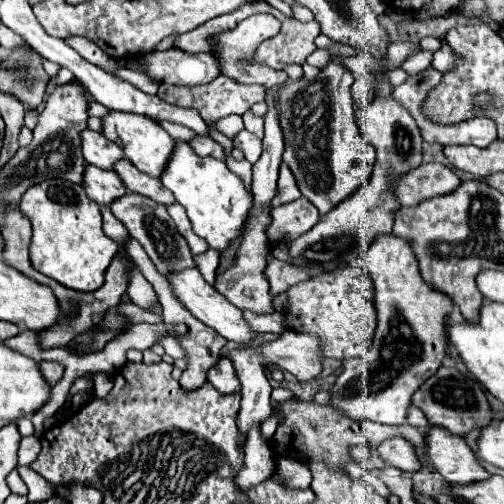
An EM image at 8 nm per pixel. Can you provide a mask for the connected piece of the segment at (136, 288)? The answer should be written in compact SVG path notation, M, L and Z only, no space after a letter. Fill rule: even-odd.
M133 267L127 295L129 295L131 303L135 303L137 307L141 307L145 311L149 311L149 307L153 309L157 305L157 295L155 295L151 283L141 275L141 271L137 267Z

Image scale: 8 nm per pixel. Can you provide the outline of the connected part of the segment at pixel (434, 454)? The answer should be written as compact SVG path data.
M433 427L427 435L427 455L431 467L437 469L449 483L469 485L491 477L463 437L451 435L439 427Z

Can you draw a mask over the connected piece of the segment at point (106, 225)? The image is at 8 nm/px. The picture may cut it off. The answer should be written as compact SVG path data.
M103 207L103 231L111 239L115 239L119 243L119 247L123 249L123 243L129 235L127 235L127 229L123 227L123 223L119 223L119 219L111 213L109 207Z

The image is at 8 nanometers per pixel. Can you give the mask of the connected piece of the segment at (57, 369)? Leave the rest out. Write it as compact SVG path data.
M43 361L41 365L41 371L43 371L43 377L47 379L49 385L55 385L61 377L63 377L63 365L61 363L53 363L53 361Z

